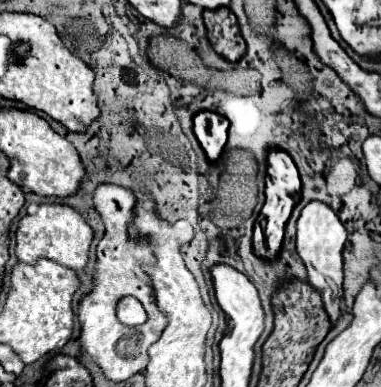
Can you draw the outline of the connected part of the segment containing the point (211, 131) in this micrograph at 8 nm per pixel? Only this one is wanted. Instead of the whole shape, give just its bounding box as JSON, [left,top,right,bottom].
[194,111,228,159]

